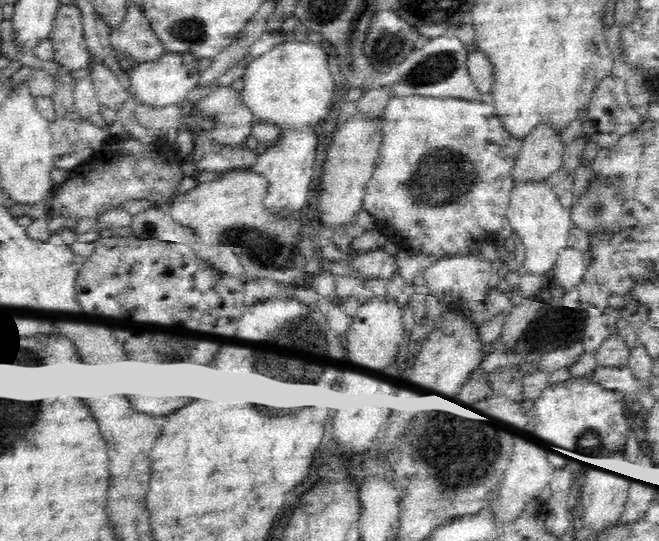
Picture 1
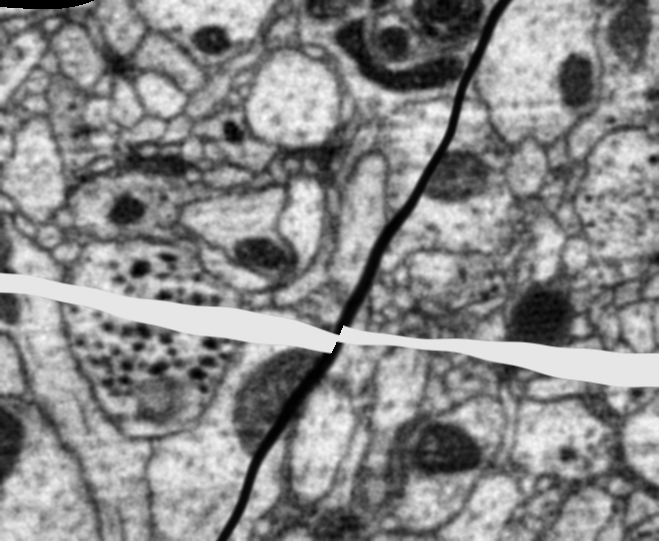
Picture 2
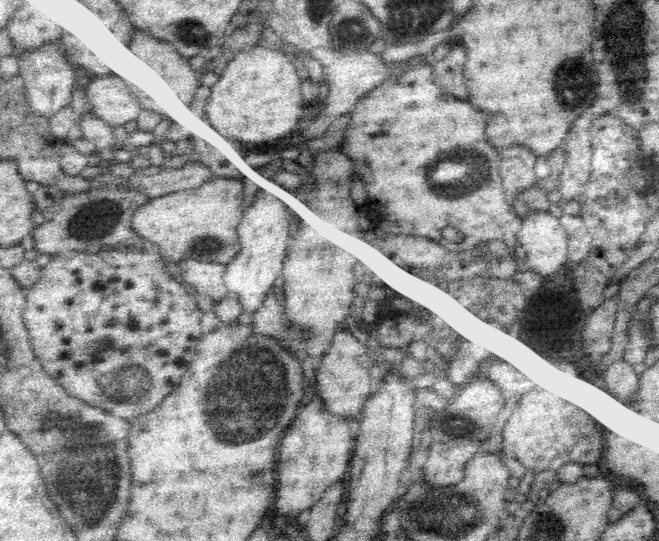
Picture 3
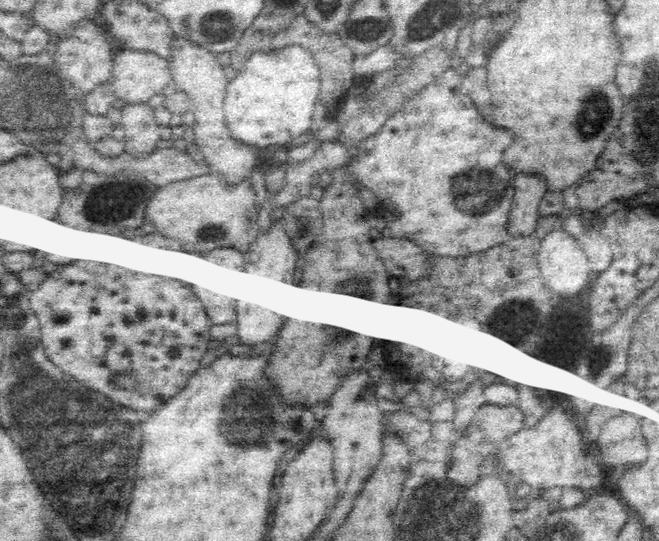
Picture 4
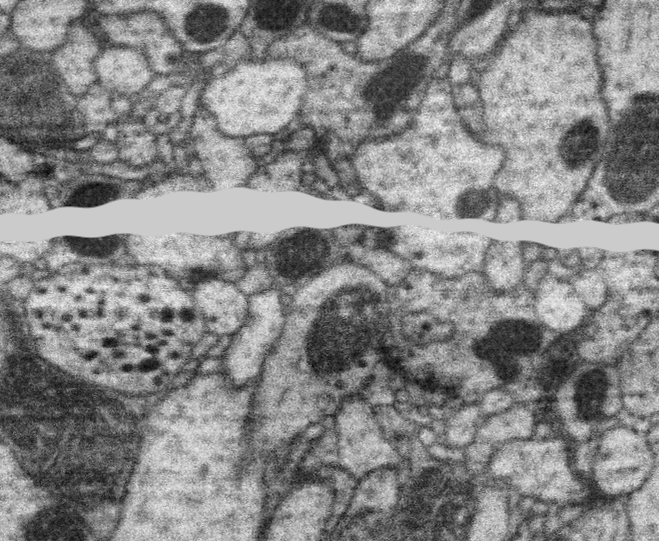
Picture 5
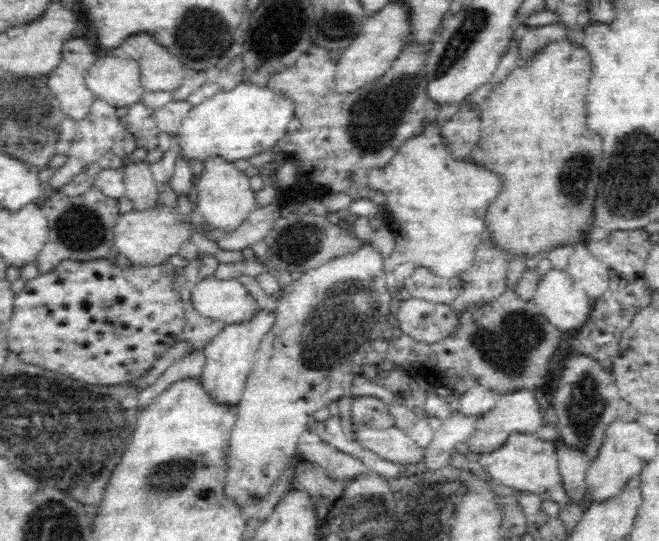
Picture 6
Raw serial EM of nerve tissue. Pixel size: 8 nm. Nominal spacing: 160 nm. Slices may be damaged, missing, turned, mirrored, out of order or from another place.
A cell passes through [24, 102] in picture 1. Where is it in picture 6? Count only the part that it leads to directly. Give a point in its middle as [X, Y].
[18, 238]

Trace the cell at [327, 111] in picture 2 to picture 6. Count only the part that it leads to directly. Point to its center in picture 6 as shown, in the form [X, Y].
[233, 125]

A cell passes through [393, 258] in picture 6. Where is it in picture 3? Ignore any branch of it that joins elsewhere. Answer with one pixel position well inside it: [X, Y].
[420, 151]

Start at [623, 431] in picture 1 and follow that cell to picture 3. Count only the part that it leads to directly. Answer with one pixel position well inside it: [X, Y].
[548, 429]

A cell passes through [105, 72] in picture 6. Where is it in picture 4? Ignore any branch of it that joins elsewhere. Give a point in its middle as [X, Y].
[137, 76]

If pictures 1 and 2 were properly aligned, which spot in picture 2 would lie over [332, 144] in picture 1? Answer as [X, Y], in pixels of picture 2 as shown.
[351, 153]

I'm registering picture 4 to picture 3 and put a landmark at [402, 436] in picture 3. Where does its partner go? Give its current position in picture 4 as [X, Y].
[411, 454]

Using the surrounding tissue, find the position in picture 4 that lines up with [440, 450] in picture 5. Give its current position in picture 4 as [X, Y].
[436, 452]

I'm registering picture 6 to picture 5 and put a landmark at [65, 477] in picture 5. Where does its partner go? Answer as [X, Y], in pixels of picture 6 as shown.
[65, 473]

